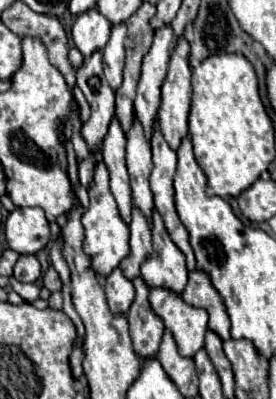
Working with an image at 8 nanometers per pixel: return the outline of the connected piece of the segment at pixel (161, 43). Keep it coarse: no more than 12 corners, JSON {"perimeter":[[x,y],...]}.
{"perimeter":[[172,28],[156,30],[142,62],[134,112],[148,142],[168,72]]}

